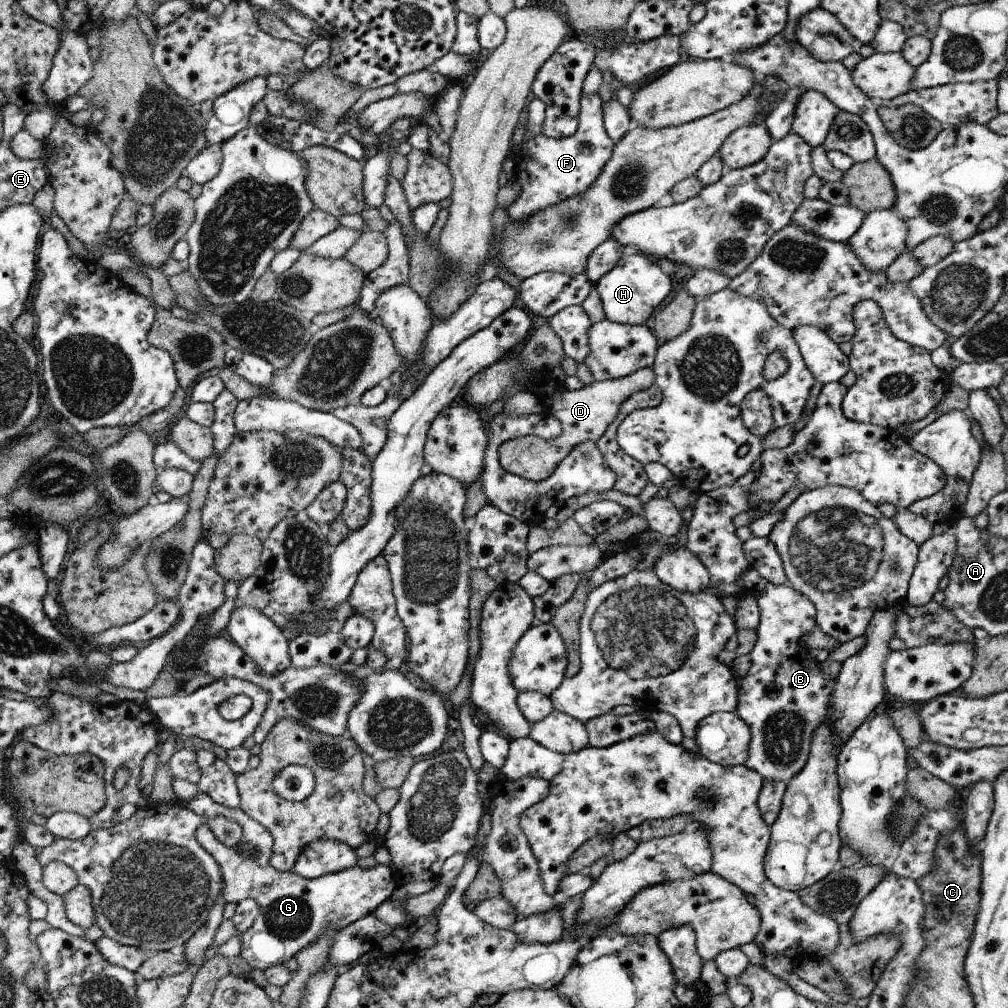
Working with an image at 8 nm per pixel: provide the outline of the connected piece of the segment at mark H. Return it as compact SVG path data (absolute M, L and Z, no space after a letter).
M640 254L622 256L612 271L597 283L606 319L626 325L644 325L671 289L670 271Z

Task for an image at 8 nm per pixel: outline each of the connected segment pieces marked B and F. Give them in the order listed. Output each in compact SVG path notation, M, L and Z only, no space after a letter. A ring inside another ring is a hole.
M764 578L754 582L744 595L754 596L760 608L758 640L749 654L752 666L738 689L735 711L752 734L745 766L756 770L765 781L788 784L806 766L816 728L827 722L835 679L810 656L807 647L798 643L802 635L817 627L817 610L810 598L789 583L774 585Z
M583 96L580 98L579 124L576 133L570 137L556 139L542 134L545 118L545 105L531 97L526 120L526 138L522 144L522 152L514 156L516 174L512 180L522 186L517 200L507 208L508 215L515 222L524 222L538 210L544 210L552 204L568 200L576 194L582 194L594 184L594 180L602 173L602 168L612 157L615 144L606 133L604 127L604 110L600 96Z

